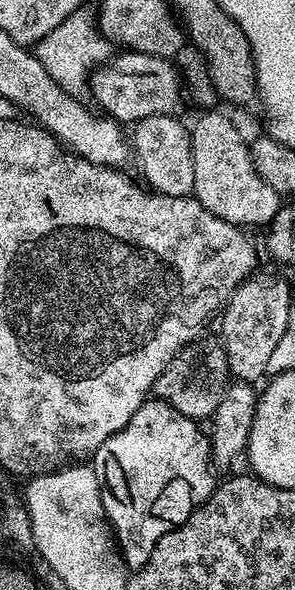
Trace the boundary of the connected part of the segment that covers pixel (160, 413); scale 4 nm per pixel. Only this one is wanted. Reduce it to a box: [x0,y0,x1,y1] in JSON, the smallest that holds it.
[93,400,217,571]

